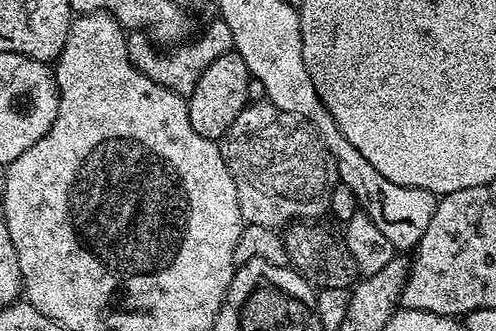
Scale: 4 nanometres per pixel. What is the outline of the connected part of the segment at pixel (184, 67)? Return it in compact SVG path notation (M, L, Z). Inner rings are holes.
M215 18L198 37L196 36L163 50L145 31L134 30L129 33L126 45L130 60L136 66L136 70L152 78L152 82L172 90L177 96L188 98L192 90L196 90L196 82L200 82L204 70L208 70L208 66L212 66L216 58L233 52L236 48L236 43L234 44L236 34L232 26L228 26L228 22L221 18ZM161 50L166 52L161 52Z

